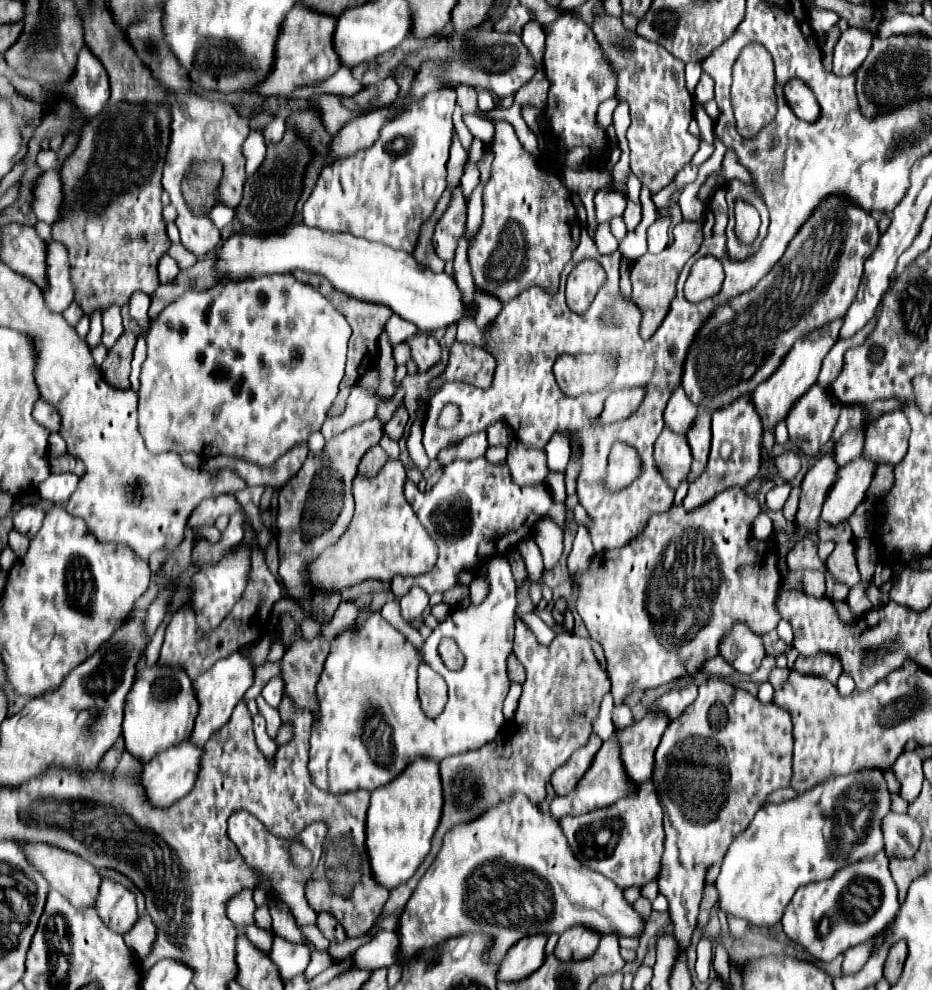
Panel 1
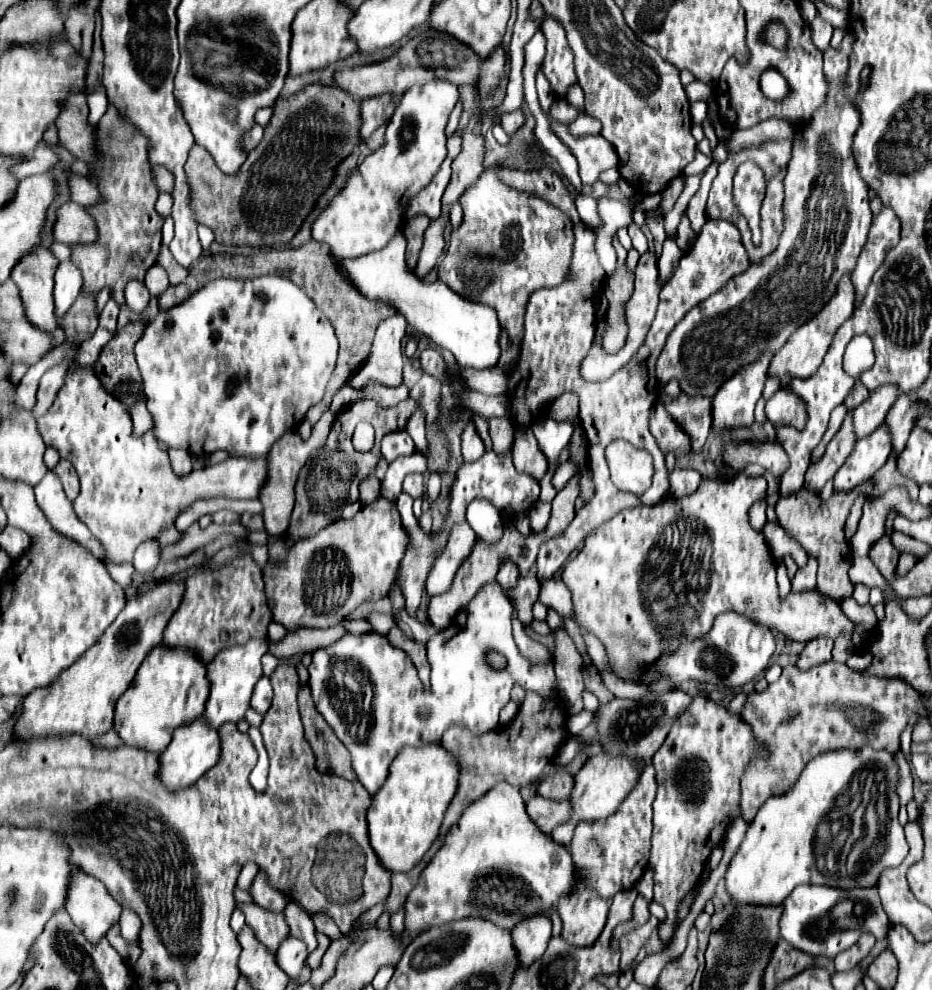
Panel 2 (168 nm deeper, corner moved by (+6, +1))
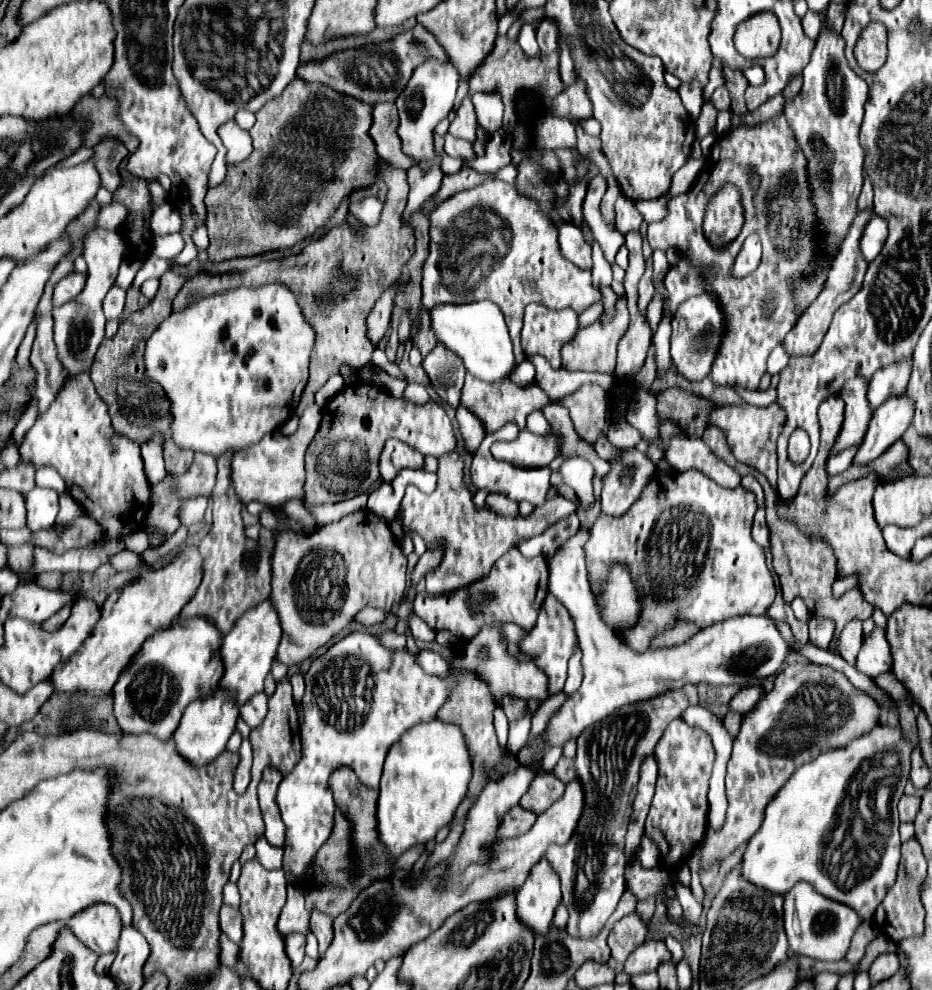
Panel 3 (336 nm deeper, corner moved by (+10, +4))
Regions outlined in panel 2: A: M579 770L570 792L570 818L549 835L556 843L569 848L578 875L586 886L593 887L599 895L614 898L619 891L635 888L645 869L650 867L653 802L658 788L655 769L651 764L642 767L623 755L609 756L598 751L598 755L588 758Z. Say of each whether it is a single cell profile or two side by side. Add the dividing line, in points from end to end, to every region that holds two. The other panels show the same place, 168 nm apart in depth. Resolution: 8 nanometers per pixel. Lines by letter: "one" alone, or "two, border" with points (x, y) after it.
A: two, border (642, 767), (637, 782), (615, 811), (602, 819), (581, 822), (573, 830), (569, 847)

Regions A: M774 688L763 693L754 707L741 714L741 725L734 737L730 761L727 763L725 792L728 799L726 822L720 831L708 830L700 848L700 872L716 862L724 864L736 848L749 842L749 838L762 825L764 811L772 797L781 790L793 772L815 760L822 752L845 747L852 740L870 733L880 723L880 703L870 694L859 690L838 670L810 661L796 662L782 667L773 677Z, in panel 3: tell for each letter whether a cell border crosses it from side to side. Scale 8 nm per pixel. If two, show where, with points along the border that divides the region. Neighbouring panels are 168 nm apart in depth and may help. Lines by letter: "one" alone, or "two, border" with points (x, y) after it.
A: one

